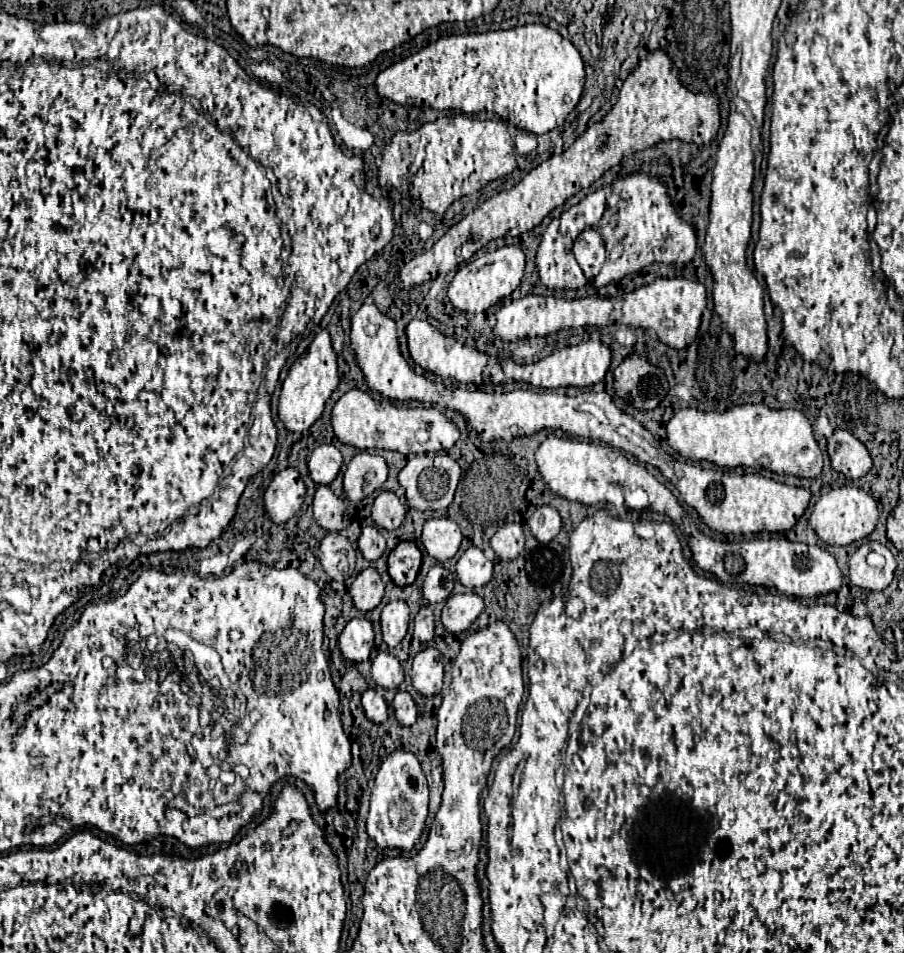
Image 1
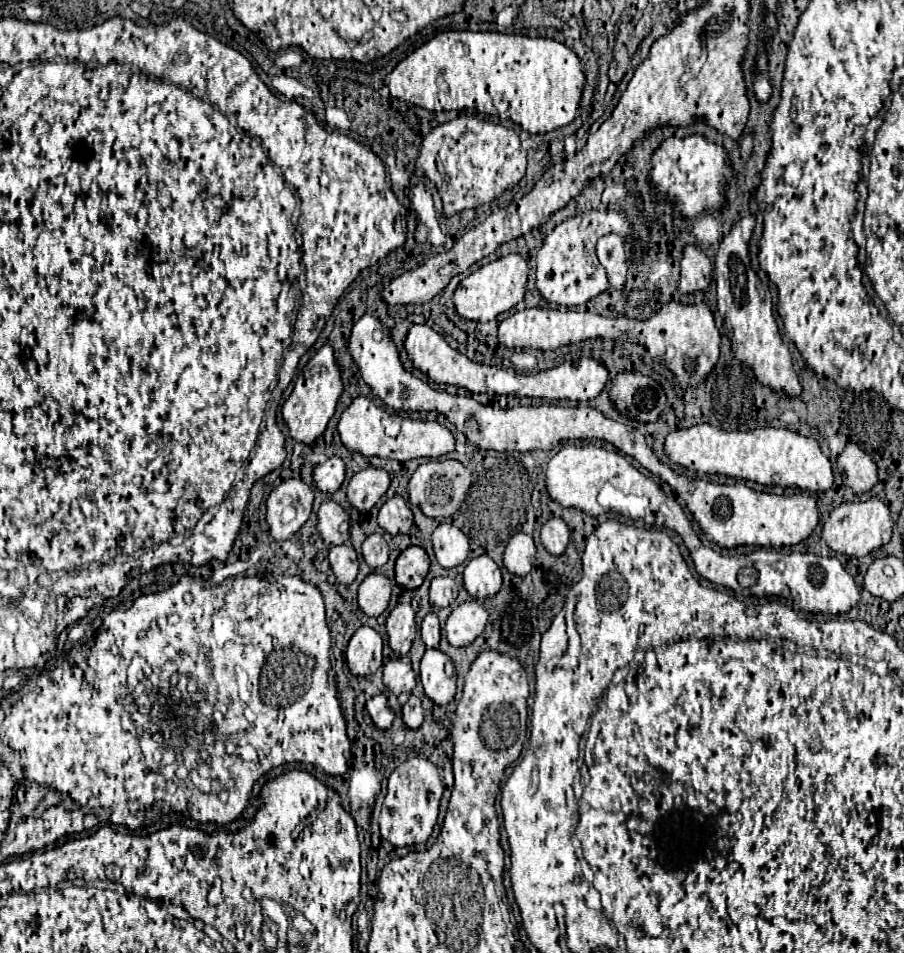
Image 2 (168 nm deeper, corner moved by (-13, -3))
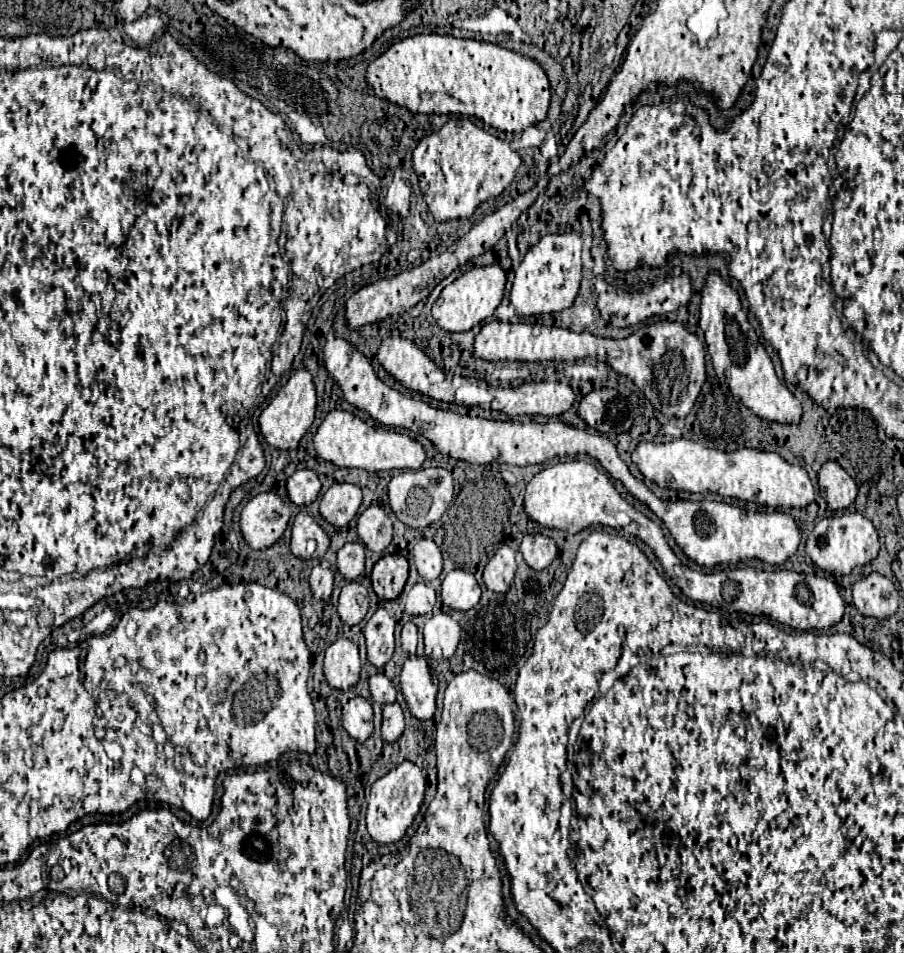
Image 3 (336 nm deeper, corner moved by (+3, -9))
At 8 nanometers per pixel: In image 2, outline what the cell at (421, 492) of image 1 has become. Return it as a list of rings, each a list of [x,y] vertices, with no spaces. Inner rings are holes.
[[[430,459],[414,471],[414,475],[408,483],[408,495],[410,495],[410,503],[418,505],[424,515],[434,517],[434,519],[436,517],[450,517],[464,503],[470,485],[472,485],[472,473],[460,461]]]

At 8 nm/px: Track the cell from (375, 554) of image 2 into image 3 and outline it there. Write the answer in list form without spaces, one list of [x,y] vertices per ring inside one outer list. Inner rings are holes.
[[[346,543],[338,551],[338,573],[346,581],[354,581],[364,571],[364,547],[362,543]]]

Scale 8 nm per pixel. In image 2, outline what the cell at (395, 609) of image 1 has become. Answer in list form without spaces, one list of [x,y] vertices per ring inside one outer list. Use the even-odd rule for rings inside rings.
[[[408,603],[396,605],[386,619],[388,643],[398,655],[406,655],[416,637],[416,619],[414,609]]]

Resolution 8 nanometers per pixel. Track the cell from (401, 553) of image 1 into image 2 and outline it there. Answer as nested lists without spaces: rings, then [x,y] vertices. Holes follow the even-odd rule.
[[[408,547],[396,559],[396,581],[404,589],[418,589],[428,575],[430,559],[422,547]]]

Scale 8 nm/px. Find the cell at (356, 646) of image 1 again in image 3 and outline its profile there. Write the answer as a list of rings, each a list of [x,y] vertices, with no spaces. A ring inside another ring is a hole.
[[[338,639],[326,649],[324,657],[324,677],[330,687],[346,691],[354,687],[360,679],[360,657],[358,647],[348,639]]]

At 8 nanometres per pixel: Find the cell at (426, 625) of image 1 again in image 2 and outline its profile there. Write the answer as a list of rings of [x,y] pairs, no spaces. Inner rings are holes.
[[[428,613],[424,617],[420,633],[422,633],[422,641],[426,643],[426,647],[438,647],[438,643],[440,643],[440,621],[438,621],[436,613]]]

